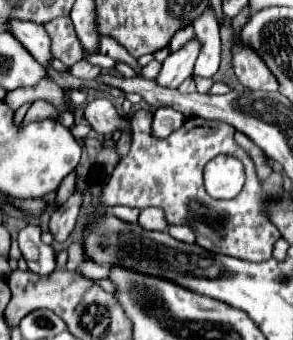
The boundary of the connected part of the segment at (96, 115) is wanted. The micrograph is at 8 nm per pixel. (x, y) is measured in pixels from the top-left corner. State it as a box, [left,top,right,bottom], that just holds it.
[84,99,130,137]

